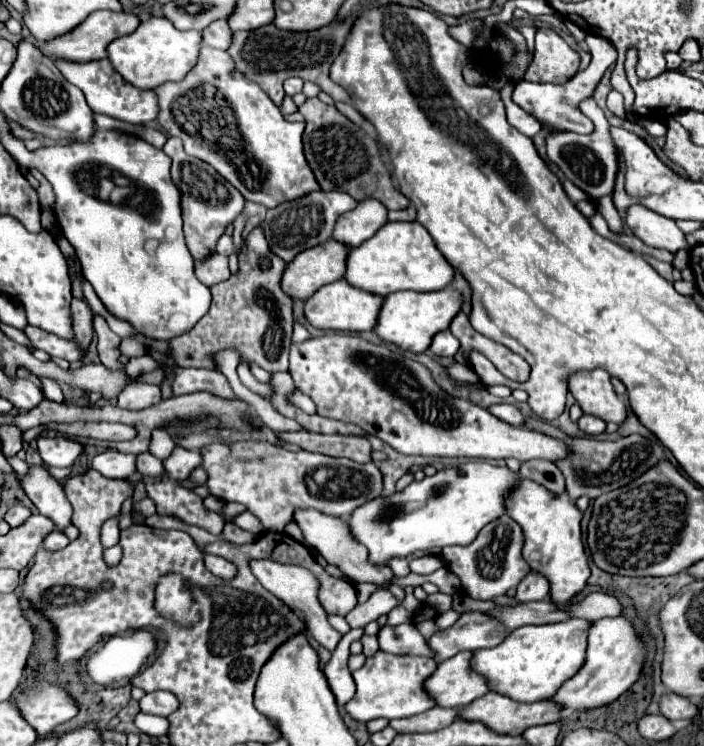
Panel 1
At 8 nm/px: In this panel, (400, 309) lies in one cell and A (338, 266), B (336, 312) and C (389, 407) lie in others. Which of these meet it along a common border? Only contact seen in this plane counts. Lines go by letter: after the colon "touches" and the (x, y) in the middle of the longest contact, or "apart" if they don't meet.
A: apart
B: touches (377, 314)
C: touches (385, 342)

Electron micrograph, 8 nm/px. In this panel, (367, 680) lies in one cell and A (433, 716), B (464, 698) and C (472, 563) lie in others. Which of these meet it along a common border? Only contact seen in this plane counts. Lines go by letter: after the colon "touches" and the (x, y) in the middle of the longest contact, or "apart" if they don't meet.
A: touches (413, 714)
B: touches (424, 689)
C: apart

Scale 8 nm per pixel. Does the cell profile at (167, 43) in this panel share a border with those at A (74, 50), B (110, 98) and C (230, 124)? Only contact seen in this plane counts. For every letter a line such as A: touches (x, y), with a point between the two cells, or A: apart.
A: touches (118, 37)
B: touches (124, 79)
C: touches (184, 75)

